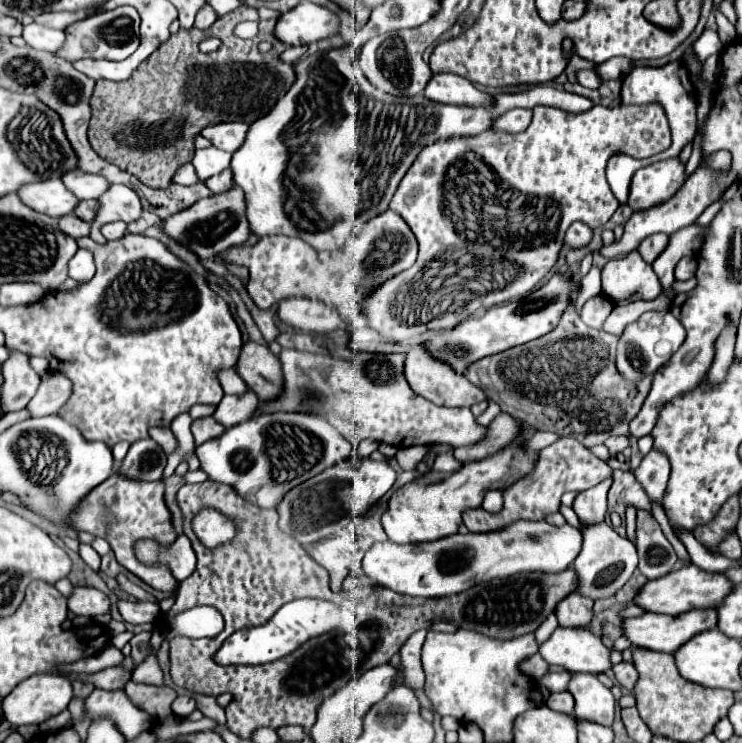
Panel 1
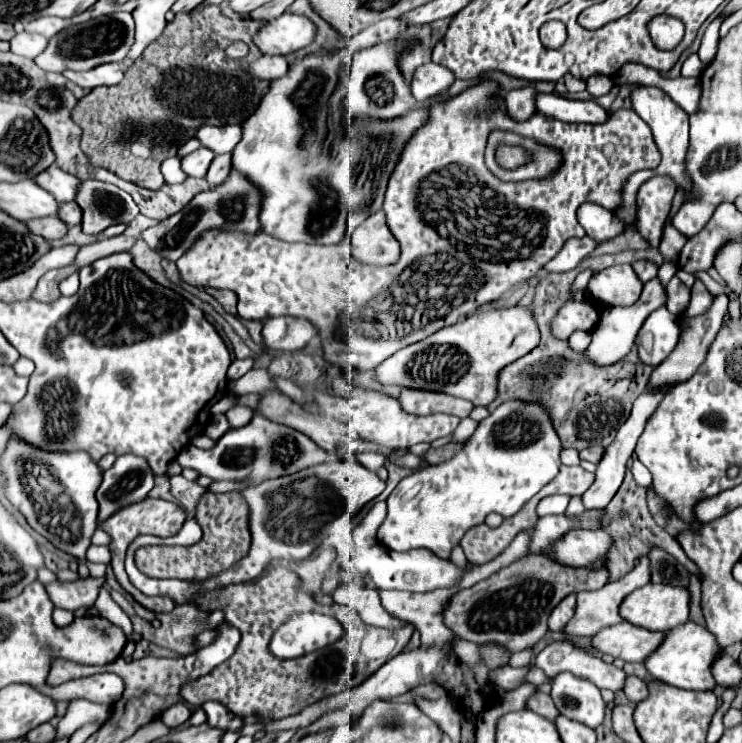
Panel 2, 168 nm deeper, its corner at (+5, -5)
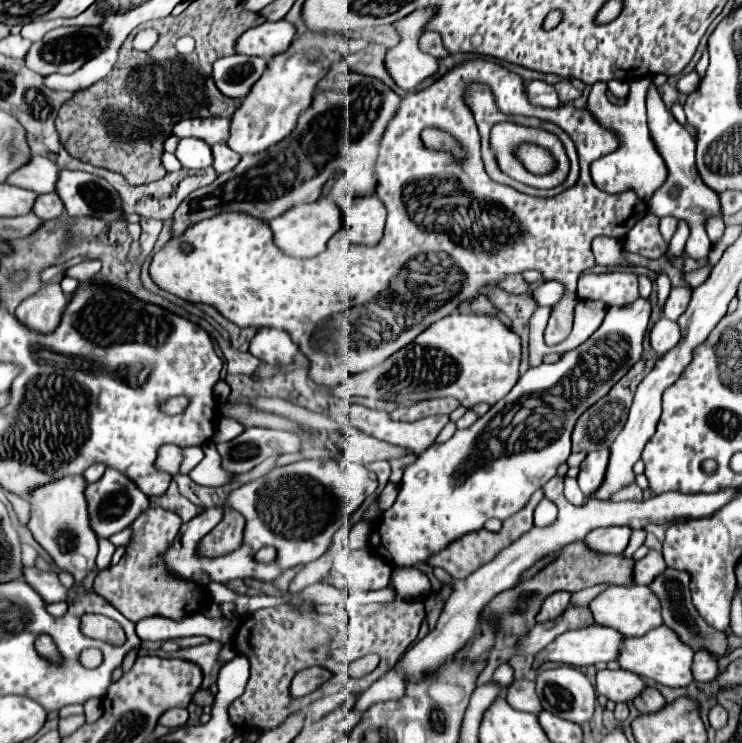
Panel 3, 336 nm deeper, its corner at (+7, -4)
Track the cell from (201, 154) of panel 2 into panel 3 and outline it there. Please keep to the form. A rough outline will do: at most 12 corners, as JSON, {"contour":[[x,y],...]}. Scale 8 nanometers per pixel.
{"contour":[[181,139],[175,157],[187,169],[213,163],[211,147]]}

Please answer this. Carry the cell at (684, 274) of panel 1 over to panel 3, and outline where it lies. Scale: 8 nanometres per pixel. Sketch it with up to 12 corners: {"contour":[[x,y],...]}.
{"contour":[[671,287],[663,315],[677,321],[689,307],[691,287]]}

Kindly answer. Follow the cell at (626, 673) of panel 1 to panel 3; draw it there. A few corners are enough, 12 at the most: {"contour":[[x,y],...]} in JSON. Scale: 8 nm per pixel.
{"contour":[[645,687],[633,705],[639,713],[653,713],[665,705],[655,687]]}

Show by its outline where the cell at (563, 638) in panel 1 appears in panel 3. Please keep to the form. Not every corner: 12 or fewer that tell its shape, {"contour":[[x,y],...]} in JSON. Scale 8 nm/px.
{"contour":[[603,669],[597,693],[631,701],[645,681],[625,669]]}

